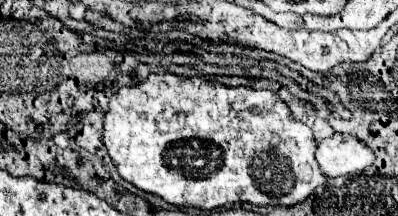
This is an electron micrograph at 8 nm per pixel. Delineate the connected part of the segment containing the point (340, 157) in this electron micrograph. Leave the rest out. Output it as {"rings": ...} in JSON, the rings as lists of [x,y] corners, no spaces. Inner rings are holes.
{"rings":[[[340,133],[320,141],[316,151],[316,161],[320,163],[320,169],[324,169],[326,177],[362,173],[374,163],[374,159],[374,151],[364,141]]]}

